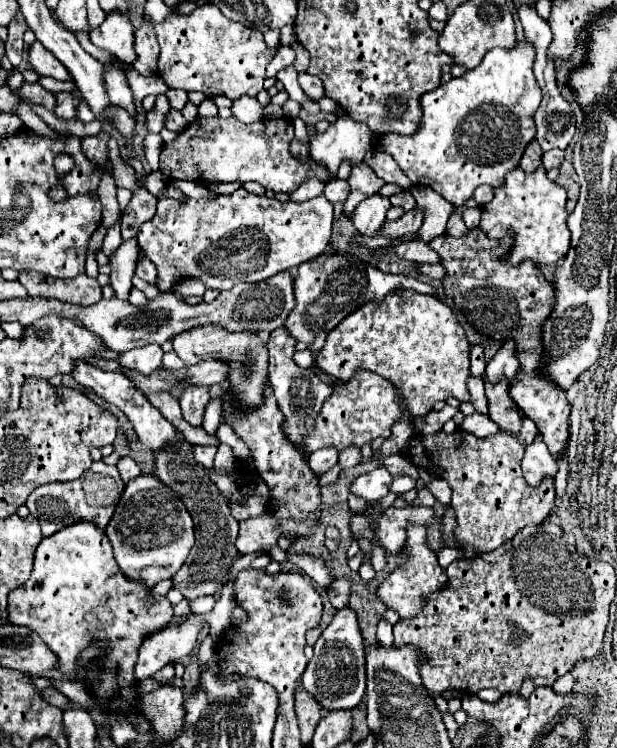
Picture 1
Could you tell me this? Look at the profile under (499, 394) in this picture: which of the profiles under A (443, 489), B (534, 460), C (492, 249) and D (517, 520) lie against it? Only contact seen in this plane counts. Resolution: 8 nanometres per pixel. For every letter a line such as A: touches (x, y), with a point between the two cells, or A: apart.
A: apart
B: apart
C: touches (512, 400)
D: touches (507, 432)

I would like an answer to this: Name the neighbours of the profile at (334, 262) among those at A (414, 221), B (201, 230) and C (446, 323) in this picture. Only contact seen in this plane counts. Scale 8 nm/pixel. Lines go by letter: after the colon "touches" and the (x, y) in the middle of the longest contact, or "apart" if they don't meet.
A: apart
B: touches (310, 259)
C: touches (380, 300)

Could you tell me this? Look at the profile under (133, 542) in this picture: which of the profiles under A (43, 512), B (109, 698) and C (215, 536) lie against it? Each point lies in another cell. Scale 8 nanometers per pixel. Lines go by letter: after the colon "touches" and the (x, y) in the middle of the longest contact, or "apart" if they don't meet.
A: touches (116, 505)
B: touches (118, 564)
C: touches (188, 513)

